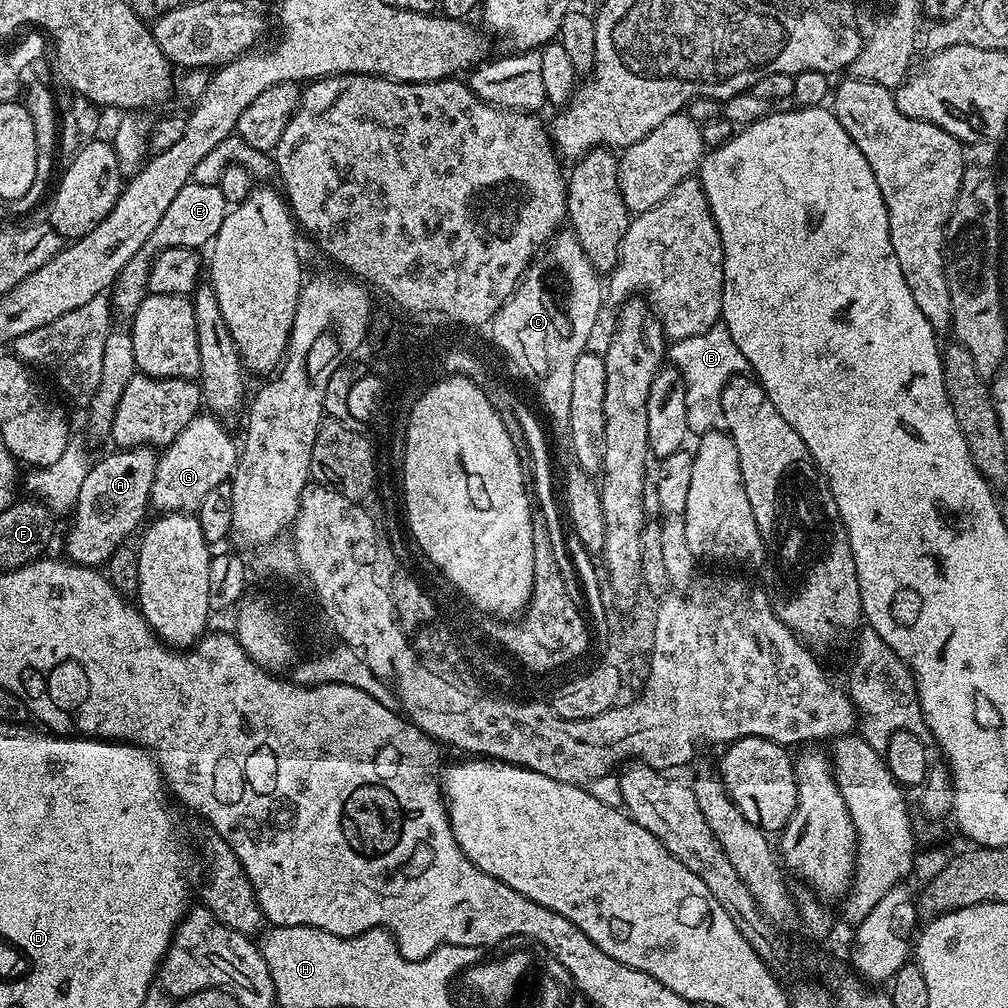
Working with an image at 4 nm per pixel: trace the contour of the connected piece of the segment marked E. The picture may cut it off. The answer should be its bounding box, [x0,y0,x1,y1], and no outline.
[110,182,229,318]

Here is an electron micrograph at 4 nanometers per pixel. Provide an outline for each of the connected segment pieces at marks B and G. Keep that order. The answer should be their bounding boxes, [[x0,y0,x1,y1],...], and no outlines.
[[670,322,749,434],[151,414,238,514]]

